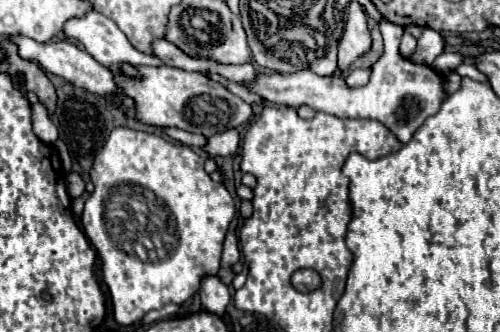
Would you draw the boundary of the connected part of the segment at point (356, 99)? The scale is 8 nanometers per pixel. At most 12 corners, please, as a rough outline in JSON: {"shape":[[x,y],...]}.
{"shape":[[380,21],[370,81],[260,73],[264,101],[376,119],[402,143],[446,99],[440,75],[404,59]]}

